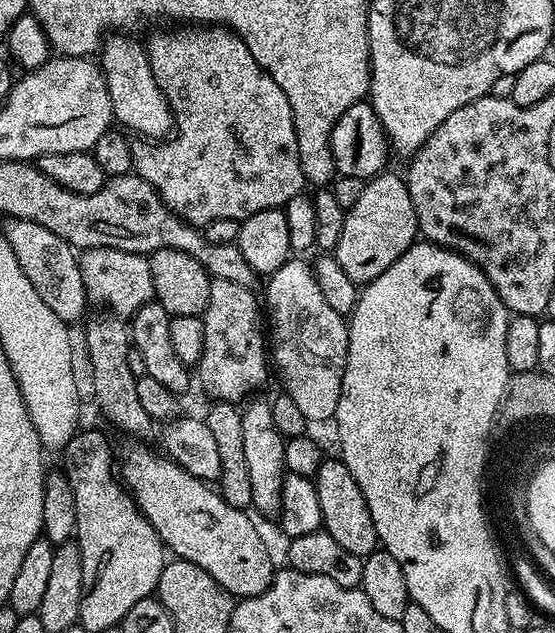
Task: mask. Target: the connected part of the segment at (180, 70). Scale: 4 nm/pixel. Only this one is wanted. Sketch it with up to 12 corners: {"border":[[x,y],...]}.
{"border":[[226,26],[146,41],[173,135],[132,147],[206,226],[304,191],[293,110]]}

